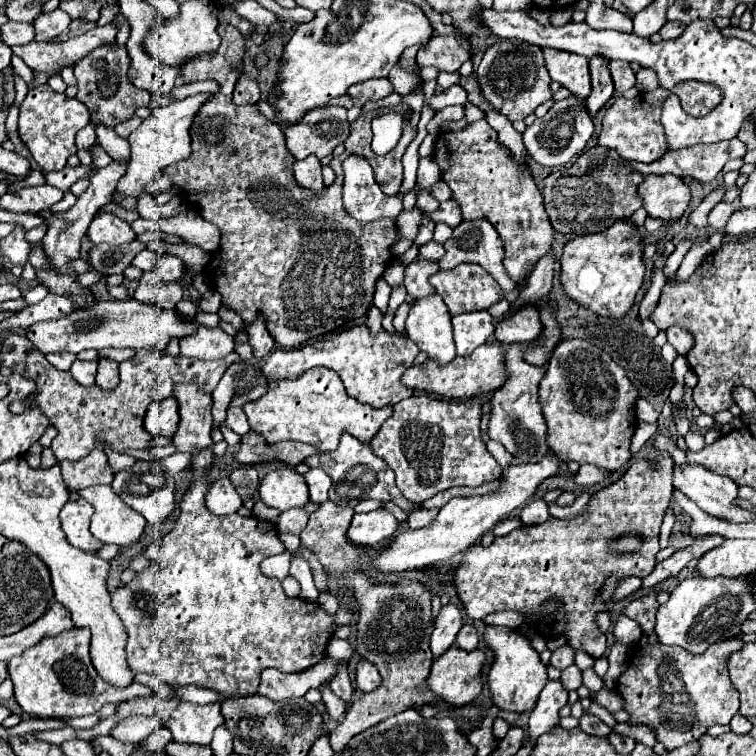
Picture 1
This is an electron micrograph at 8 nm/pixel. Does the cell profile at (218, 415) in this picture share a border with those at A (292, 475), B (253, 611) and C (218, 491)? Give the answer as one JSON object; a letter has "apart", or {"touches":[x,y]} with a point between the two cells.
{"A":"apart","B":{"touches":[212,418]},"C":"apart"}

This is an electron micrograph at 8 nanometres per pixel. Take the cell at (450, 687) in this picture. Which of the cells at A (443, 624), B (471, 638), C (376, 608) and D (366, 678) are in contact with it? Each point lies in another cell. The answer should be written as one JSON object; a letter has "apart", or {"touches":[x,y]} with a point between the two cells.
{"A":{"touches":[444,652]},"B":{"touches":[464,648]},"C":{"touches":[426,682]},"D":"apart"}

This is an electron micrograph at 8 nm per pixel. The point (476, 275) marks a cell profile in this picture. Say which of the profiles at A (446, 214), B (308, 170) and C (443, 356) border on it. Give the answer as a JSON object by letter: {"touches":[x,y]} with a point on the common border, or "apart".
{"A":"apart","B":"apart","C":{"touches":[445,303]}}

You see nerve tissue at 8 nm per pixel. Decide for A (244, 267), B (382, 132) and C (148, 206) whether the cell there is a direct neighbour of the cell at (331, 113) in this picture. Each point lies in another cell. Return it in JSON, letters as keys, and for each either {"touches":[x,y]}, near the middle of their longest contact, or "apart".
{"A":{"touches":[285,144]},"B":"apart","C":"apart"}

